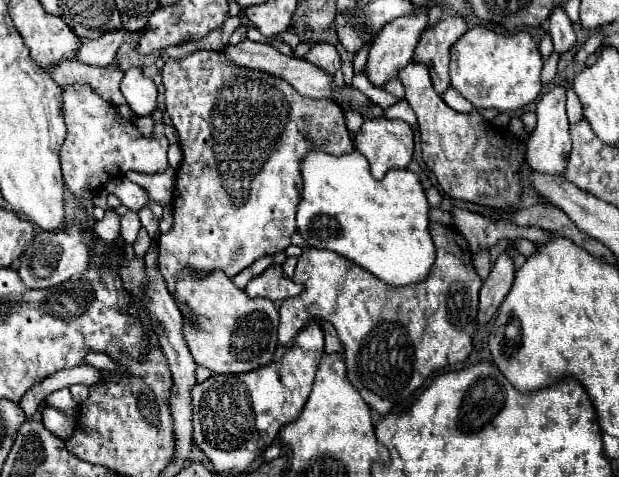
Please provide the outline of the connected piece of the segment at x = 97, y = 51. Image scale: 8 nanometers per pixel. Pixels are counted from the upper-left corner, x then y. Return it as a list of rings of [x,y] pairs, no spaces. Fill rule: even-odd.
[[[146,29],[138,33],[128,33],[128,31],[110,31],[110,35],[102,35],[94,41],[84,41],[78,49],[78,61],[86,65],[110,65],[114,63],[114,57],[118,49],[124,43],[138,43]]]

